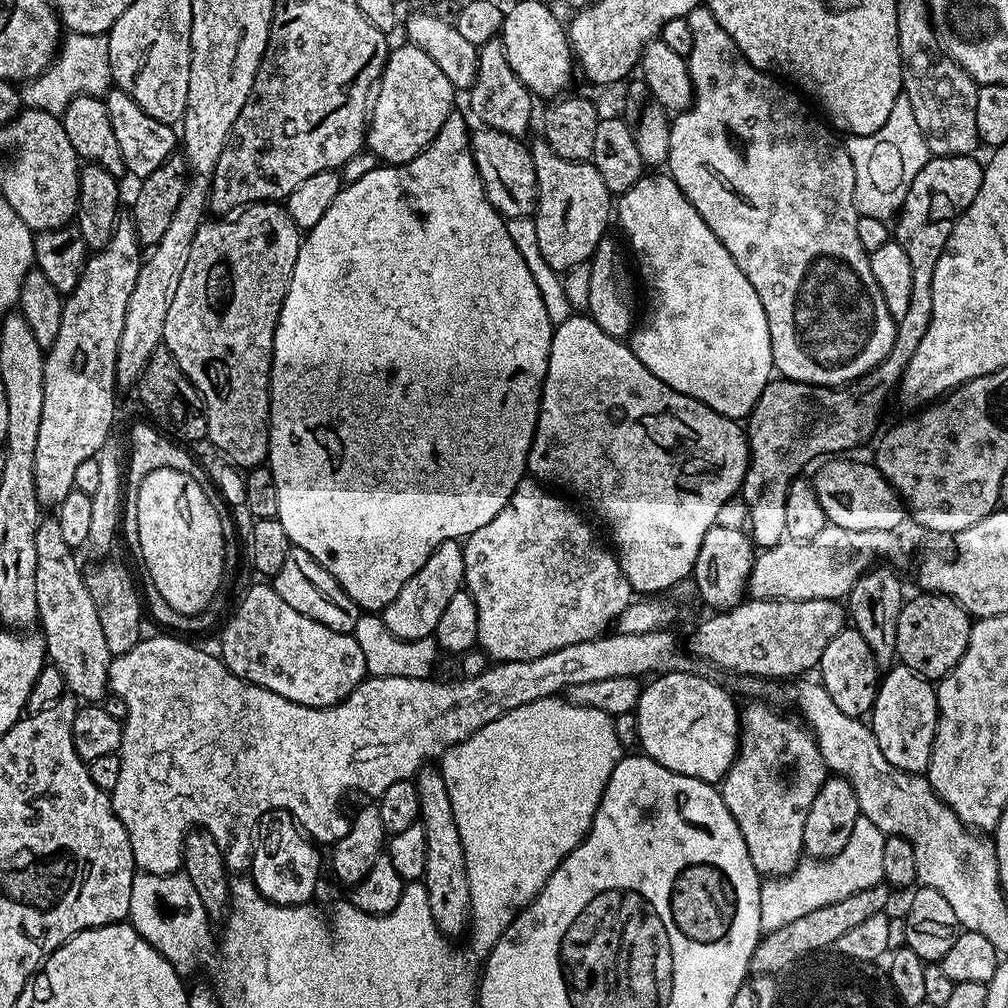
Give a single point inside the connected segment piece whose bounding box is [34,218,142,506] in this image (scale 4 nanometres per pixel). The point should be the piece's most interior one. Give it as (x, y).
(79, 401)

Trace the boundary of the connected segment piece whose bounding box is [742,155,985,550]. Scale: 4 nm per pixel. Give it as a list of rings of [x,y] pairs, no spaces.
[[[975,155],[970,156],[932,156],[918,170],[914,182],[910,182],[910,190],[902,202],[898,215],[894,220],[894,239],[906,250],[906,258],[910,258],[910,270],[914,274],[914,282],[910,282],[910,306],[906,315],[896,322],[894,346],[890,346],[890,354],[882,358],[882,362],[865,376],[853,380],[851,384],[835,388],[822,388],[815,384],[803,384],[797,380],[773,378],[762,390],[758,402],[746,418],[746,435],[748,437],[748,459],[750,461],[742,485],[742,499],[748,507],[748,524],[752,543],[757,549],[763,550],[779,544],[785,539],[786,530],[786,494],[790,482],[803,464],[811,462],[815,456],[827,457],[829,454],[848,454],[851,448],[859,446],[863,440],[872,436],[876,423],[880,420],[880,411],[888,400],[888,395],[895,393],[900,386],[900,378],[914,358],[914,350],[922,338],[926,338],[926,330],[932,317],[932,271],[938,266],[938,258],[950,238],[956,219],[967,210],[970,202],[978,194],[982,186],[985,165],[976,161]]]

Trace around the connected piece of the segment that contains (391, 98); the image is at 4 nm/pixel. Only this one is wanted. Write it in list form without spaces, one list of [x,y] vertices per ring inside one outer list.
[[[407,42],[401,44],[401,48],[393,47],[388,53],[388,61],[370,104],[366,133],[367,151],[388,166],[409,164],[427,148],[453,112],[455,104],[452,103],[458,96],[458,89],[442,70],[438,70],[438,62],[434,62],[426,50],[418,50],[418,46]]]

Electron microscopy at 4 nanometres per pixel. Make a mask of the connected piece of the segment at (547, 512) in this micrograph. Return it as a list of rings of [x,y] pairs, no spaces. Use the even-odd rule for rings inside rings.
[[[525,478],[521,480],[516,493],[498,510],[498,514],[486,526],[481,526],[479,530],[474,530],[463,541],[464,549],[464,588],[474,598],[474,606],[478,606],[478,638],[476,639],[479,651],[485,657],[499,662],[526,662],[530,658],[542,658],[554,650],[562,650],[562,646],[570,646],[574,642],[586,642],[595,636],[607,633],[616,623],[616,619],[624,610],[629,608],[634,602],[634,593],[626,574],[622,574],[620,563],[616,560],[616,553],[611,547],[603,548],[598,537],[592,533],[592,528],[563,500],[560,496],[555,496],[541,481],[535,478]]]

